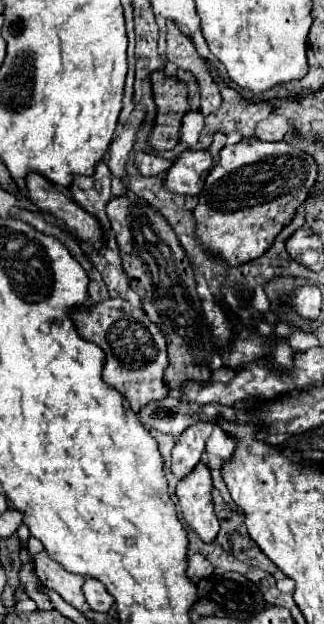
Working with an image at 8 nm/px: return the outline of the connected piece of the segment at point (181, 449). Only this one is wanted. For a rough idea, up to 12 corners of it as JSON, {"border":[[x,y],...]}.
{"border":[[198,422],[180,434],[172,450],[178,480],[200,462],[214,424]]}

